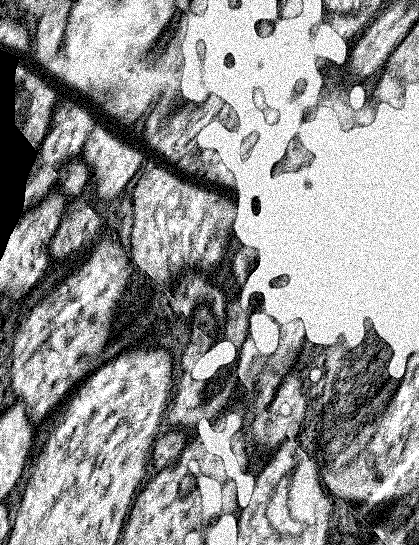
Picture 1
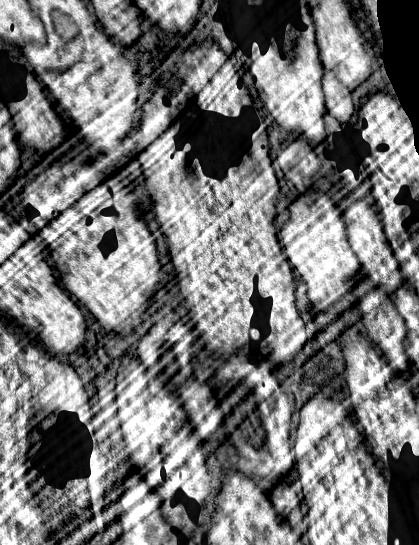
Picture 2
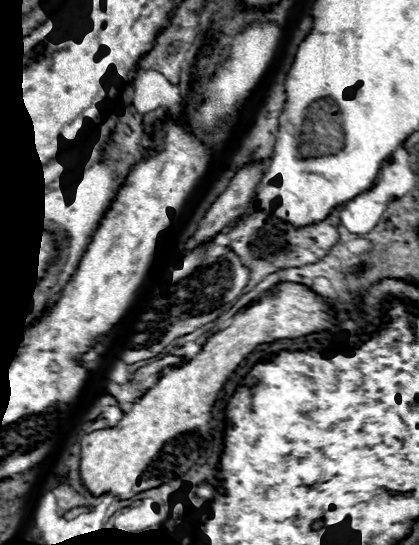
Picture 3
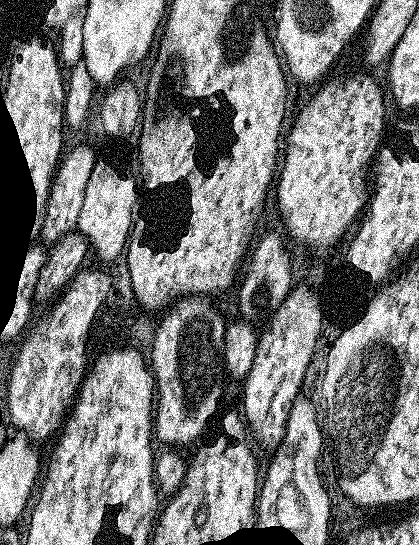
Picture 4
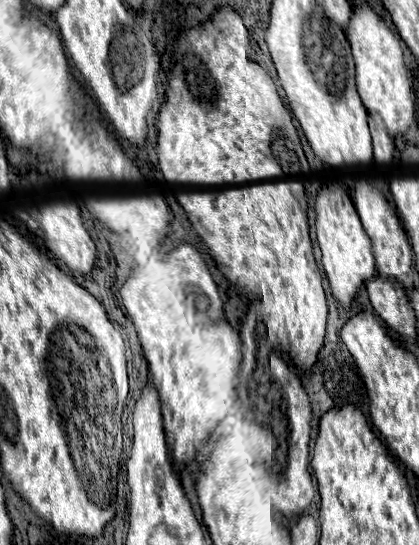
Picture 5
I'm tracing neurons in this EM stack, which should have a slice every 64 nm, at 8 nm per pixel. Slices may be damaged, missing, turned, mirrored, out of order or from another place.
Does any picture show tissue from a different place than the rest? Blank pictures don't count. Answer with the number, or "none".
3

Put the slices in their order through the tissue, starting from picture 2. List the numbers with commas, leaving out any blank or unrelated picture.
2, 1, 4, 5

